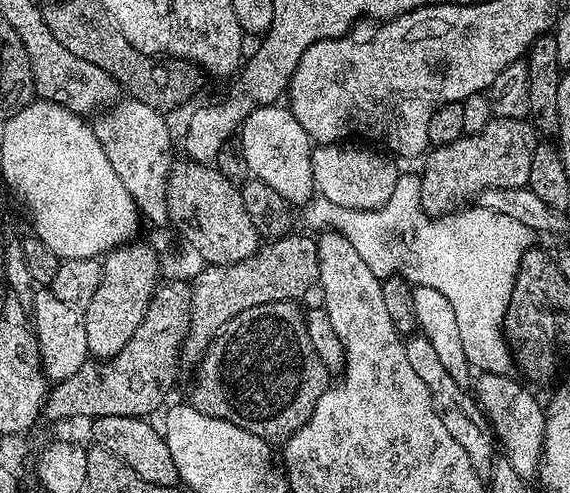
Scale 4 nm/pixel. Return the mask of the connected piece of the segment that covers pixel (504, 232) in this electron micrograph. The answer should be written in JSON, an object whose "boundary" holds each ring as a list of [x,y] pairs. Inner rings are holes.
{"boundary":[[[405,173],[400,177],[394,184],[390,200],[386,200],[386,204],[377,210],[338,208],[330,204],[330,200],[319,196],[313,197],[303,210],[305,224],[313,226],[316,232],[335,228],[346,236],[346,240],[354,244],[354,252],[362,256],[363,262],[377,278],[383,280],[396,275],[411,282],[413,287],[425,286],[442,292],[442,296],[446,296],[454,308],[454,316],[458,319],[458,336],[464,338],[466,350],[510,349],[503,332],[504,317],[520,267],[520,261],[516,258],[516,220],[513,217],[502,216],[502,212],[490,212],[490,208],[482,208],[478,204],[439,216],[429,216],[420,206],[420,180],[415,173]]]}

